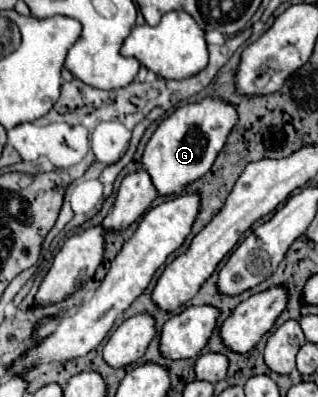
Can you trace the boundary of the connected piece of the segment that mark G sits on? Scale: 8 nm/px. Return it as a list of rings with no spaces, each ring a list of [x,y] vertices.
[[[203,98],[201,102],[195,104],[185,104],[181,108],[177,108],[173,114],[169,114],[155,130],[155,134],[151,136],[151,140],[145,146],[145,154],[143,154],[143,164],[147,168],[147,172],[153,178],[153,184],[157,188],[159,194],[179,194],[187,184],[195,182],[197,178],[201,178],[205,172],[209,172],[209,168],[213,166],[217,154],[223,150],[231,130],[237,124],[237,110],[231,102],[223,100],[223,98]]]

